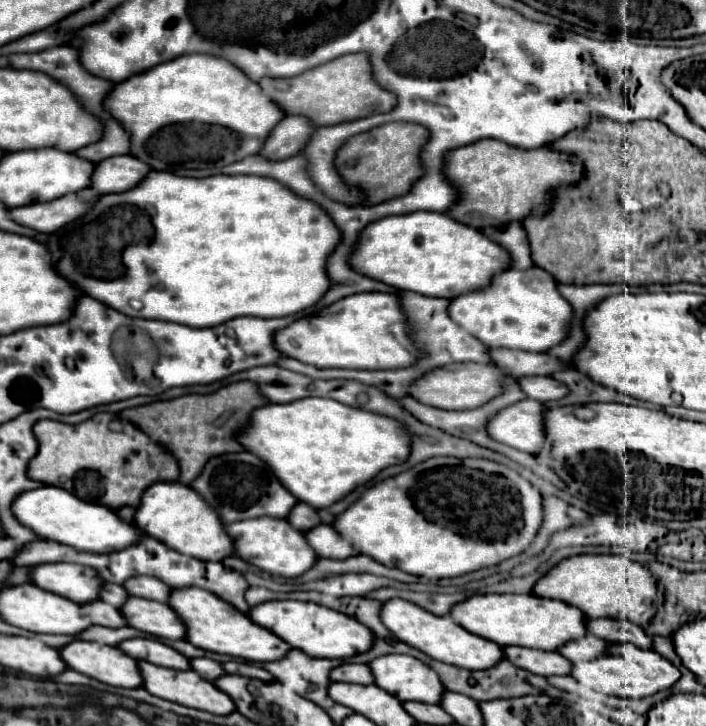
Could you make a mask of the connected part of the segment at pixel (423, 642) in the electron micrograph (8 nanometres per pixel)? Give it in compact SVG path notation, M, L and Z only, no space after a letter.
M403 599L385 601L381 607L381 621L399 641L423 651L431 659L439 659L441 663L455 663L455 667L467 667L467 669L483 669L493 667L499 659L503 659L503 651L497 643L477 637L465 631L463 627L451 623L447 617L437 617Z

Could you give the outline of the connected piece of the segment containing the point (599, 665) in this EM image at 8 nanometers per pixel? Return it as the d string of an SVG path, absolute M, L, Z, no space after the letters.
M615 643L615 645L609 645L607 651L593 661L573 663L571 677L577 683L581 683L589 689L595 689L599 693L605 693L605 695L617 695L617 697L625 697L625 699L641 699L641 697L647 697L647 695L653 695L657 691L671 687L681 677L681 673L673 663L663 659L653 649L639 649L631 643L623 643L623 645Z

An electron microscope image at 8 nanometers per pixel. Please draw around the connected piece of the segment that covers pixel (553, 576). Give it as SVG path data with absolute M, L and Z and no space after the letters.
M575 555L559 561L533 587L539 597L551 597L567 605L575 605L587 619L607 617L645 625L659 611L661 591L653 575L641 565L621 555Z

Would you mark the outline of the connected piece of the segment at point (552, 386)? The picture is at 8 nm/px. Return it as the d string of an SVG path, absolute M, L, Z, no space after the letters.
M519 377L517 385L529 399L557 401L567 395L567 387L553 377Z

